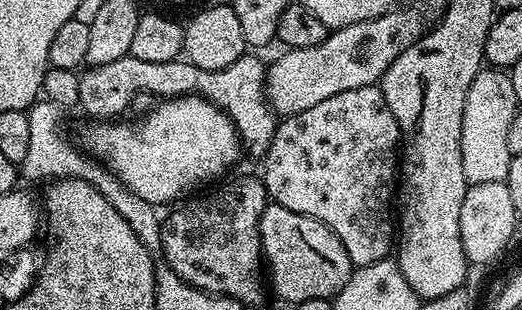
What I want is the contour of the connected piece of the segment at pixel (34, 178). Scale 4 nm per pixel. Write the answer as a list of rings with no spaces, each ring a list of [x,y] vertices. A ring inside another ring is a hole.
[[[48,100],[36,101],[35,105],[27,110],[29,152],[21,163],[22,177],[24,174],[31,182],[39,182],[42,178],[47,178],[46,180],[69,177],[85,179],[89,185],[99,189],[101,196],[105,196],[105,200],[109,200],[109,204],[113,204],[113,208],[117,208],[117,212],[129,224],[129,228],[133,228],[133,232],[137,232],[141,244],[145,244],[147,251],[152,256],[158,255],[163,248],[161,244],[161,214],[155,211],[158,209],[152,203],[141,200],[141,196],[129,192],[129,188],[125,188],[125,184],[121,184],[119,177],[111,173],[102,162],[92,158],[80,147],[79,151],[63,135],[63,130],[59,127],[63,122],[63,115],[65,115],[64,111]]]

